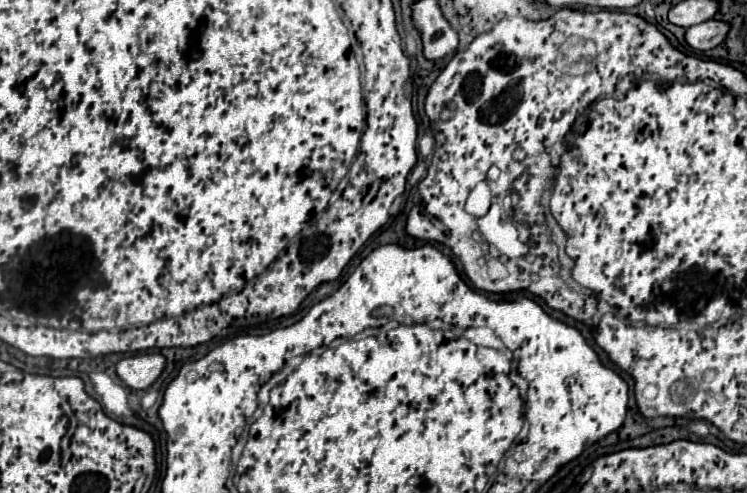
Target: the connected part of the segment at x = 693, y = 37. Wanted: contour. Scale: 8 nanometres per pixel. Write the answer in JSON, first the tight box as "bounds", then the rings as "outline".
{"bounds":[686,20,730,50],"outline":[[[706,20],[686,30],[686,42],[696,50],[710,50],[724,42],[730,32],[730,24],[722,20]]]}

